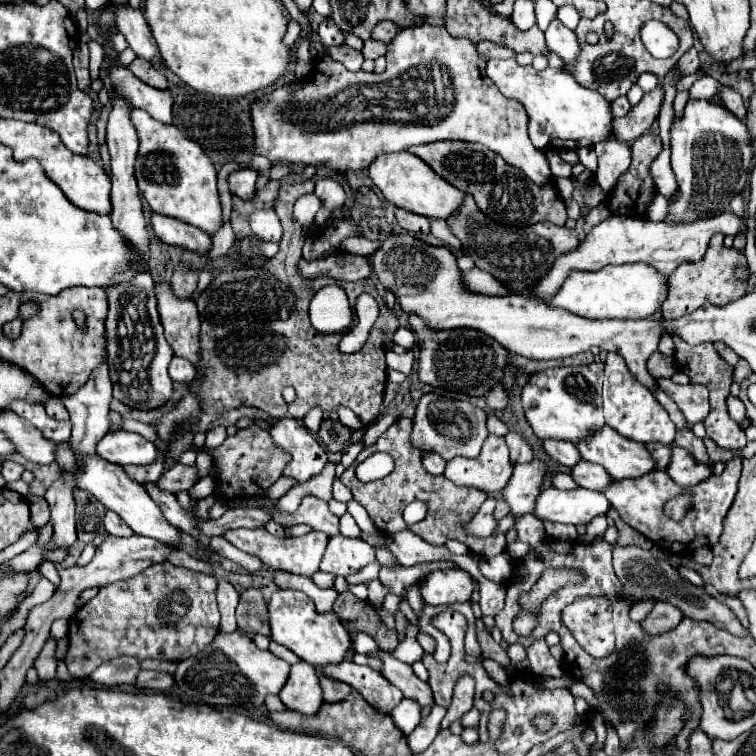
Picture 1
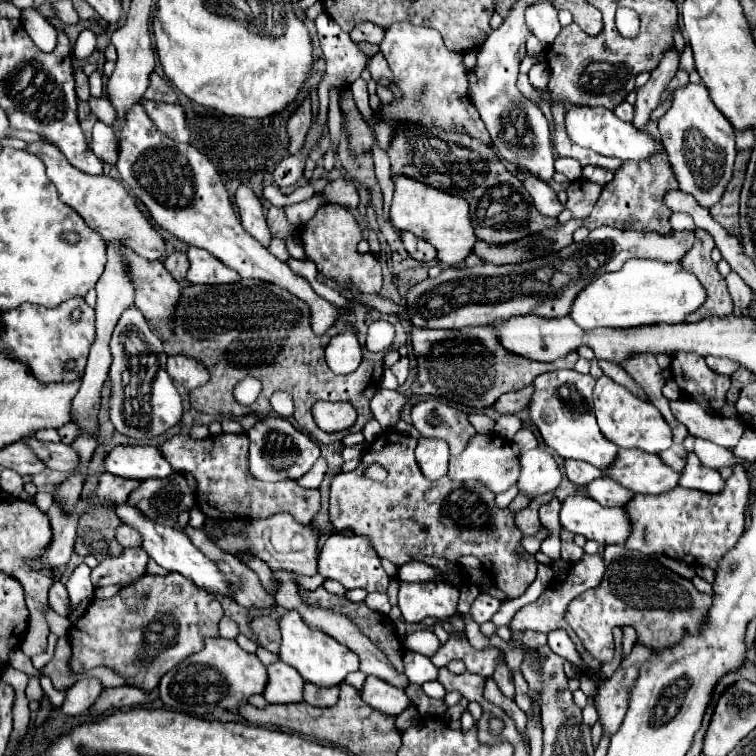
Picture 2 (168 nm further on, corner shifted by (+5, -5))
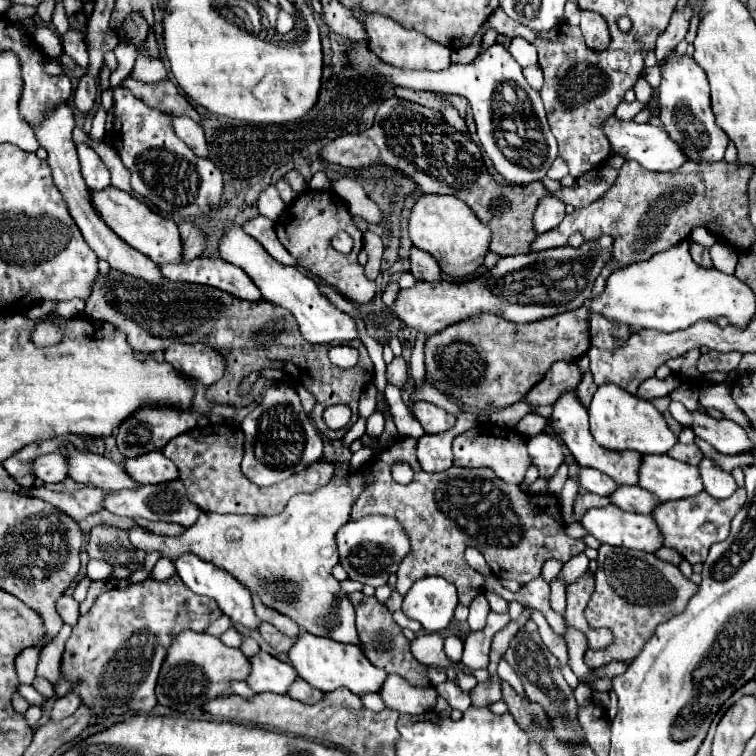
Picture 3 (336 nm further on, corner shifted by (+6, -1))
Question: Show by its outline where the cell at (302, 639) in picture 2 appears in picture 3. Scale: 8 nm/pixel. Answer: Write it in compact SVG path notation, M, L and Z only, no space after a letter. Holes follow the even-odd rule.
M310 632L298 634L296 642L288 652L288 658L296 668L298 676L322 692L332 692L336 688L350 688L354 694L378 692L386 678L386 672L376 668L372 662L368 662L368 658L358 646L312 636Z

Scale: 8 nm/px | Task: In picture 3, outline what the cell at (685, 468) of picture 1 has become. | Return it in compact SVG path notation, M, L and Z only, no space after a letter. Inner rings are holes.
M704 458L698 464L698 472L700 472L700 478L702 478L704 490L714 498L728 498L738 488L732 474L722 472L710 458Z

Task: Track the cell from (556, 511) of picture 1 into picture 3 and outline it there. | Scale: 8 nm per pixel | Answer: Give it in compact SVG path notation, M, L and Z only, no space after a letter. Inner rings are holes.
M610 504L604 508L590 508L584 512L580 524L600 544L624 546L644 552L656 552L662 546L660 530L650 514L644 516L624 512Z

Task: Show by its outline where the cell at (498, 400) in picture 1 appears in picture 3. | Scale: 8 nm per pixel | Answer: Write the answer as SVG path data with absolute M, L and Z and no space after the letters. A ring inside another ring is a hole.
M556 362L540 380L540 384L534 384L528 390L528 396L524 396L524 400L530 406L554 404L564 388L576 388L580 384L580 378L582 374L574 362Z

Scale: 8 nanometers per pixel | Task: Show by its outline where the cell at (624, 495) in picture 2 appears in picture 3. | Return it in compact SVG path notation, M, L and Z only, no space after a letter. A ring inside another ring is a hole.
M620 486L608 498L614 506L618 506L626 512L640 512L640 514L650 514L654 510L654 506L660 504L660 500L654 494L646 492L640 486Z

